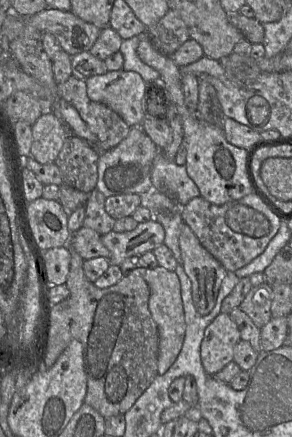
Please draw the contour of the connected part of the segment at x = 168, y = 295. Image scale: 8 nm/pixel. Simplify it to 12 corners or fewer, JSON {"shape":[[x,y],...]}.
{"shape":[[161,266],[142,276],[159,334],[158,374],[184,342],[186,323],[177,274]]}

